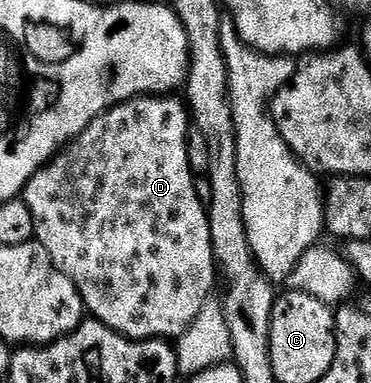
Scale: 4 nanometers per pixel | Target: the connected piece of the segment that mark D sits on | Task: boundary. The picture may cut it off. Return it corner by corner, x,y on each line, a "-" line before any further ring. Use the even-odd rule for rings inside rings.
137,96
129,102
120,102
99,114
78,137
72,139
47,164
40,167
22,191
24,202
30,208
30,216
34,216
35,241
39,242
42,248
46,248
58,272
62,272
62,276
66,276
72,281
74,288
78,288
85,311
95,321
105,322
111,330
125,334
127,338
175,339
196,319
198,312
202,312
204,305
213,297
212,285
218,282
218,267
212,251
208,212
202,200
198,200
198,192
194,192
194,175
190,160
186,156
189,129
188,107
181,99
179,102
176,96

